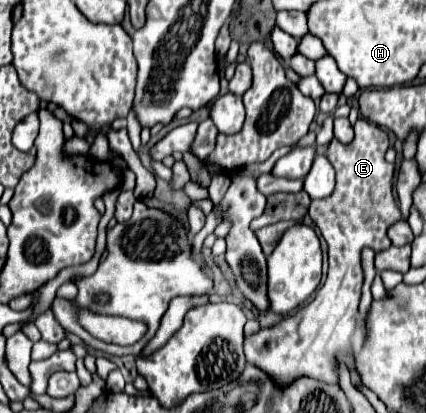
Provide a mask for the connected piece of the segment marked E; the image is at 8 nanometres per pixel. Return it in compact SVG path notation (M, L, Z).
M363 117L357 119L353 129L355 137L351 143L333 139L327 147L327 159L337 171L333 193L325 199L311 201L309 206L309 217L321 229L321 235L329 245L329 273L325 285L303 309L285 317L275 327L259 329L245 337L247 363L267 371L277 385L287 385L301 375L337 383L333 361L341 351L351 355L351 335L355 331L355 315L363 285L361 249L371 247L383 251L391 247L387 229L401 219L401 211L393 197L395 167L383 157L389 147L387 133L373 123L367 123Z

